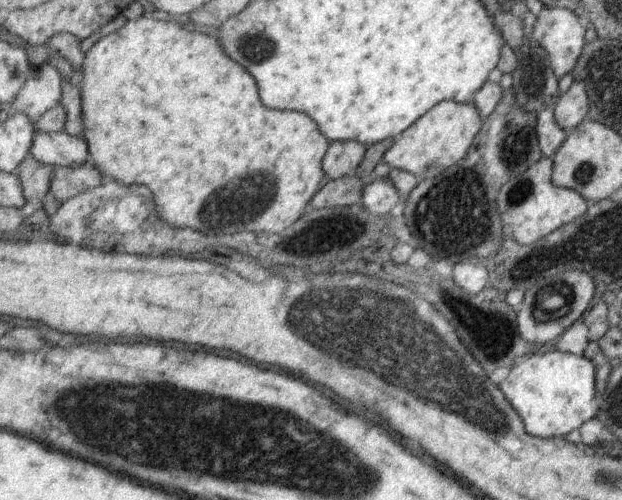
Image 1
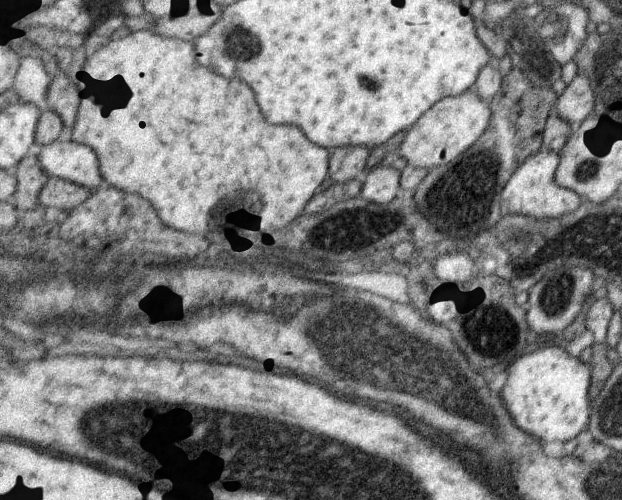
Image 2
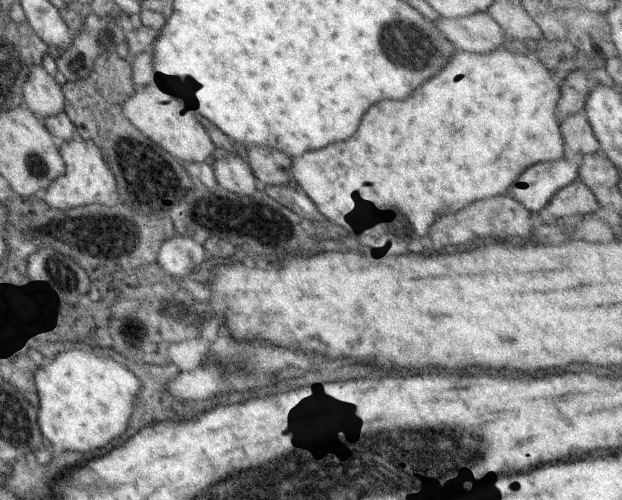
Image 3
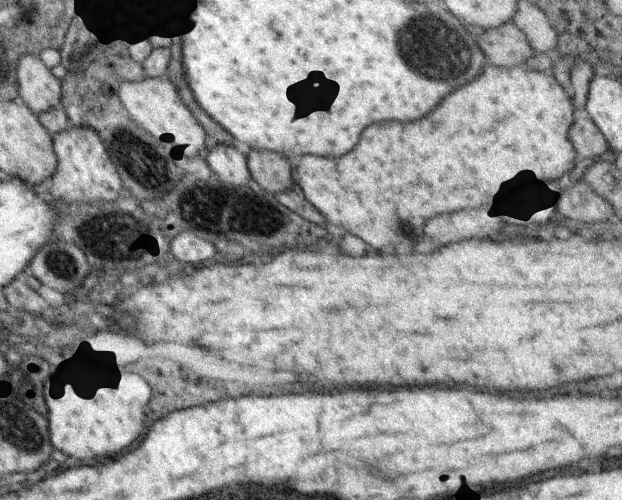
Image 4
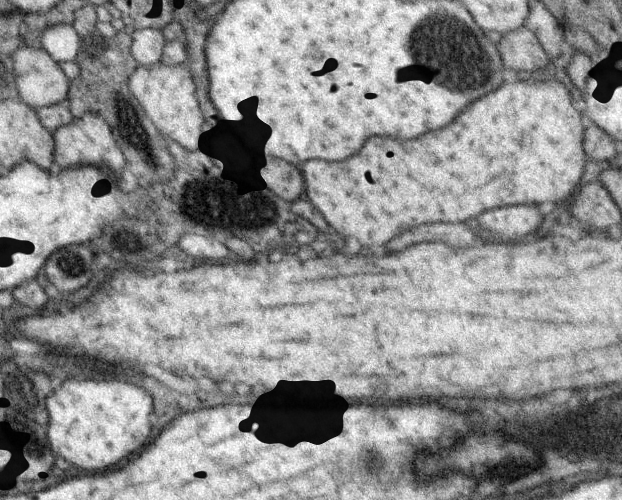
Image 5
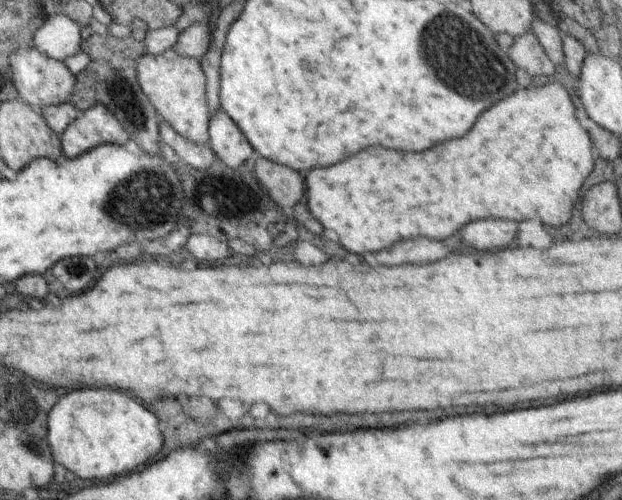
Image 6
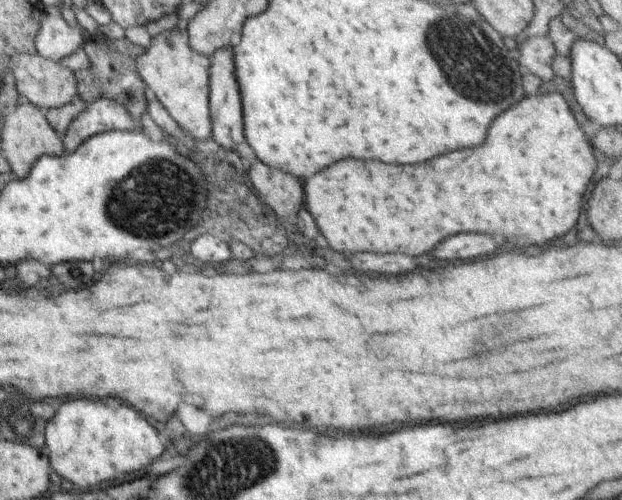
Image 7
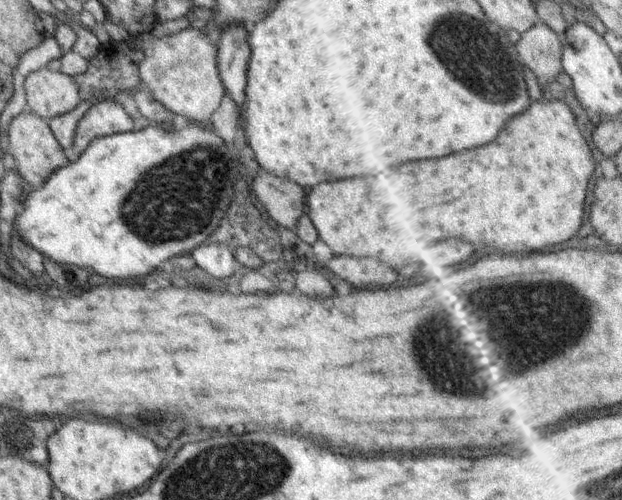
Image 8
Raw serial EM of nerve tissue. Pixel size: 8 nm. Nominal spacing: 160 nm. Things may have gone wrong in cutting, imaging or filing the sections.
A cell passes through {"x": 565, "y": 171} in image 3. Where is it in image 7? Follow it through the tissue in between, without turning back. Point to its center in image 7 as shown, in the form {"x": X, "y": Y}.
{"x": 461, "y": 247}

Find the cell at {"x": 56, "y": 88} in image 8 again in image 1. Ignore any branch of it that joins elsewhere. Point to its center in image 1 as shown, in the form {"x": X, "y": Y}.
{"x": 570, "y": 110}

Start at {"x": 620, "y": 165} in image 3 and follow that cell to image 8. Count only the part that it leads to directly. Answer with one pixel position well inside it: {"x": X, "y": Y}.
{"x": 599, "y": 82}

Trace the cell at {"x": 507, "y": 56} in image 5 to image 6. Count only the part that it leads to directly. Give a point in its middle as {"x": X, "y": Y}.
{"x": 527, "y": 52}

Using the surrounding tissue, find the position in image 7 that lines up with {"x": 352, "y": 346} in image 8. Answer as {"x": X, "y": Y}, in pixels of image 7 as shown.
{"x": 349, "y": 341}

